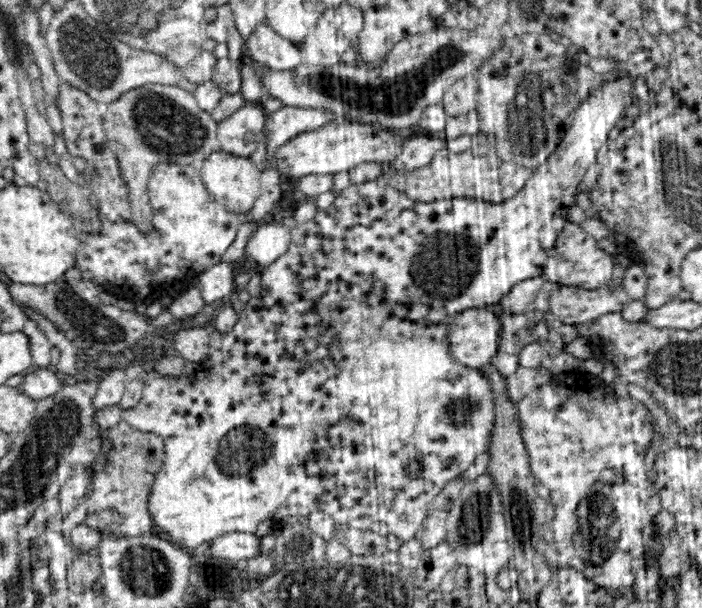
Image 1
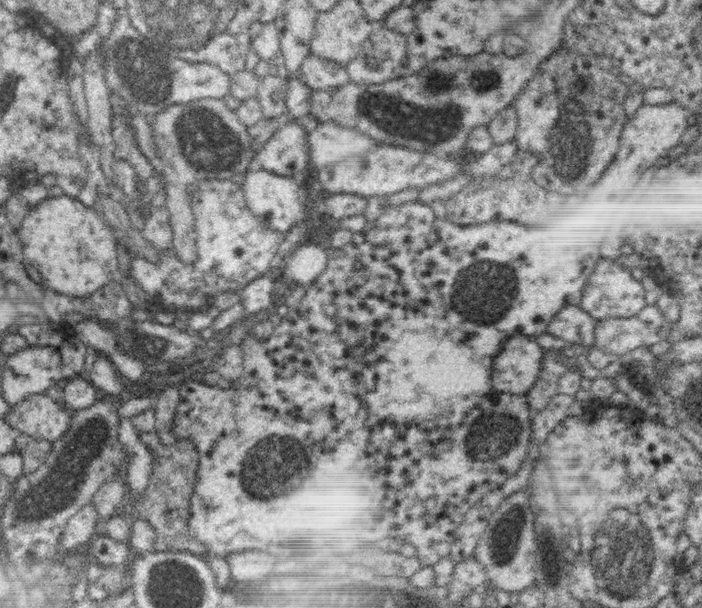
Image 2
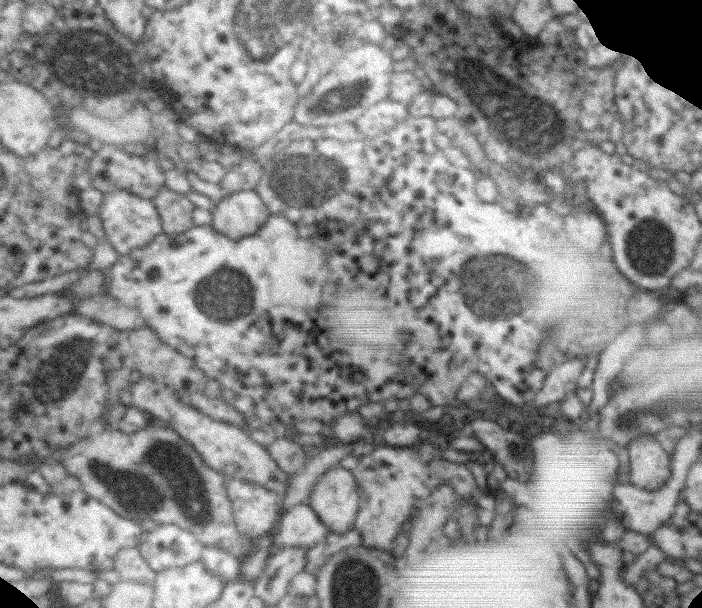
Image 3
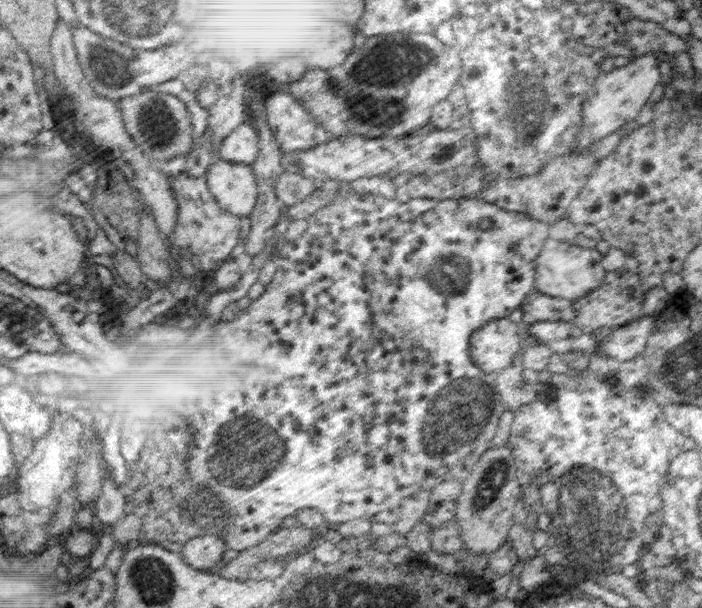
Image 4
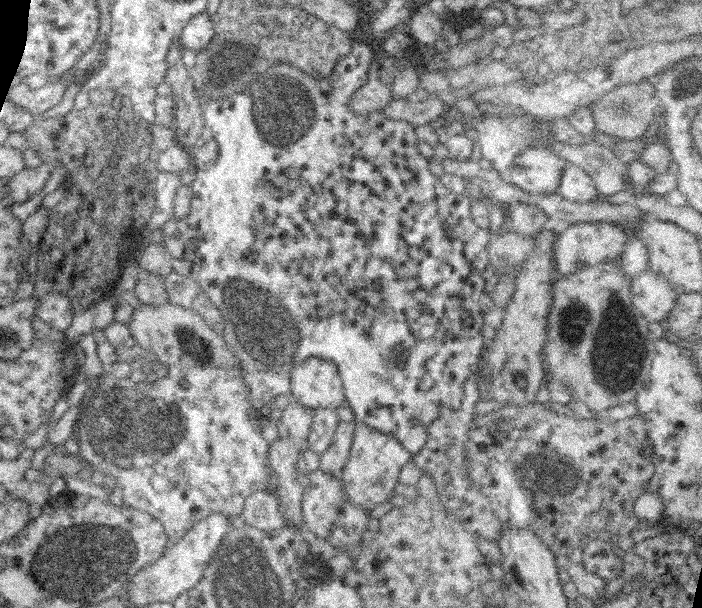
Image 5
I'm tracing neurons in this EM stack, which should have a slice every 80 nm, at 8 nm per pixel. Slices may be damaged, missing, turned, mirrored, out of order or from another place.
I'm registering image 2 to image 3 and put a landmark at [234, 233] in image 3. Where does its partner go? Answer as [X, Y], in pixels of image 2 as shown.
[516, 350]

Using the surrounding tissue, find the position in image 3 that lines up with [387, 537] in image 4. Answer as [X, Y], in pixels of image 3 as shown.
[441, 129]

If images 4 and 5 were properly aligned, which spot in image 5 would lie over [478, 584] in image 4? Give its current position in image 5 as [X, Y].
[95, 302]

